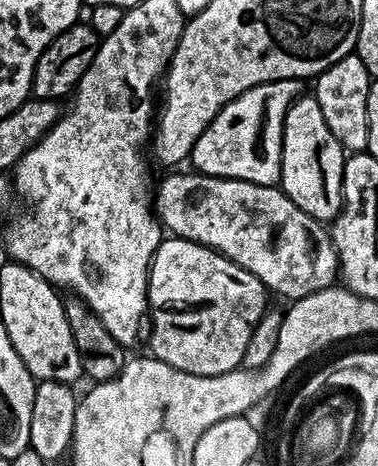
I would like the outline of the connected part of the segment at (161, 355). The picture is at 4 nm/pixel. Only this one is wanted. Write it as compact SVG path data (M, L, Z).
M163 238L152 258L148 274L146 307L148 336L150 332L149 351L155 360L168 362L168 366L184 370L188 374L215 376L230 372L242 364L248 338L252 338L256 322L260 322L262 315L268 311L266 296L268 297L268 290L260 282L260 278L256 278L256 274L248 274L248 270L244 270L227 256L221 256L213 248L191 240Z

